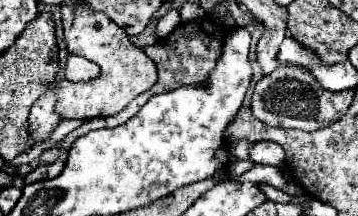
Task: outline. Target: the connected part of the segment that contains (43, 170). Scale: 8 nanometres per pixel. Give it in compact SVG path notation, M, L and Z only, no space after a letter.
M204 16L204 18L196 18L192 22L184 22L182 26L178 26L168 38L164 40L158 40L156 44L152 46L144 46L144 54L156 64L158 68L158 82L146 90L144 94L140 94L128 108L124 108L120 114L112 116L112 118L92 118L88 122L84 122L80 128L76 128L74 132L71 132L63 140L61 140L60 155L65 155L64 158L59 158L57 162L51 164L44 164L44 166L38 166L34 170L30 170L26 174L26 184L32 184L32 182L38 182L38 180L44 180L44 178L54 178L62 172L65 162L67 160L69 149L71 148L72 143L80 135L84 135L90 130L98 130L98 128L110 128L110 126L118 126L118 124L124 124L126 120L130 120L152 96L156 94L164 94L164 92L172 92L180 86L186 86L186 84L204 84L212 72L212 68L216 66L216 60L220 58L222 54L222 46L224 46L224 38L228 36L228 30L222 30L226 28L224 24L220 24L216 18L212 16Z

